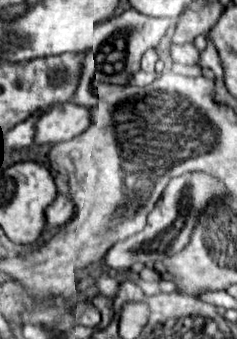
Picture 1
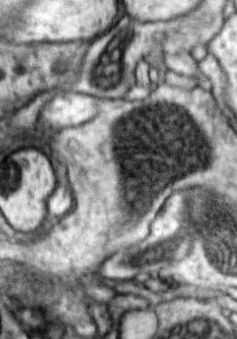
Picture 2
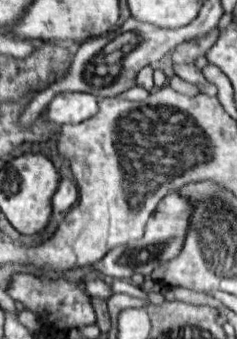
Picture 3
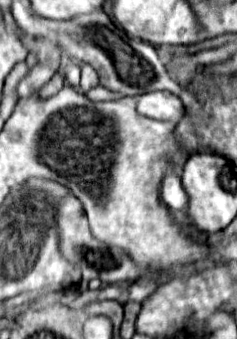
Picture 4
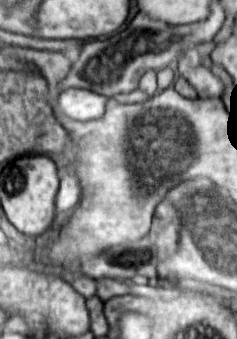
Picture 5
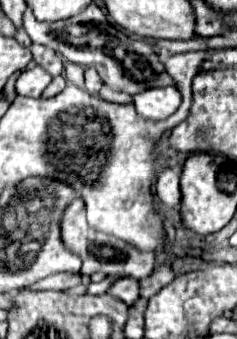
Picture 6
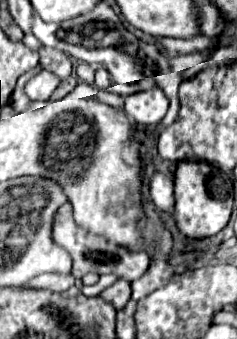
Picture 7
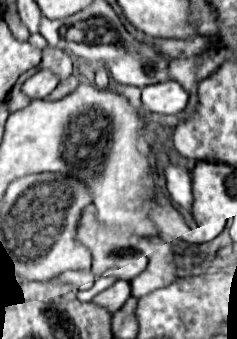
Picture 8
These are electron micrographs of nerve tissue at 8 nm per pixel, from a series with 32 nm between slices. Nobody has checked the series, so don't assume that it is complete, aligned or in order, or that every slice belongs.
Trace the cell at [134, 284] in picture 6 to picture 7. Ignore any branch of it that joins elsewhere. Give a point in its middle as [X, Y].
[116, 295]

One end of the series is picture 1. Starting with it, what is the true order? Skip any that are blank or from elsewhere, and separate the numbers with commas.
1, 2, 3, 4, 5, 6, 7, 8

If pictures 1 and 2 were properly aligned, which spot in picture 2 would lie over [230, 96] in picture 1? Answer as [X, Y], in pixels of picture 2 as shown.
[225, 107]

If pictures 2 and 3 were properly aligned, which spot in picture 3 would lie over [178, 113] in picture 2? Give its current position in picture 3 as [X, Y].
[180, 114]

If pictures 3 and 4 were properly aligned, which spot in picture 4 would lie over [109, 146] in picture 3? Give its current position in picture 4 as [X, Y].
[127, 146]

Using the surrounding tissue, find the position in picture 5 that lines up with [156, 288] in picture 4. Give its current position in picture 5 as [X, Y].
[73, 287]

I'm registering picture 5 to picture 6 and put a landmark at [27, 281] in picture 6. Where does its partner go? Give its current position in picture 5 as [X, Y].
[215, 280]

